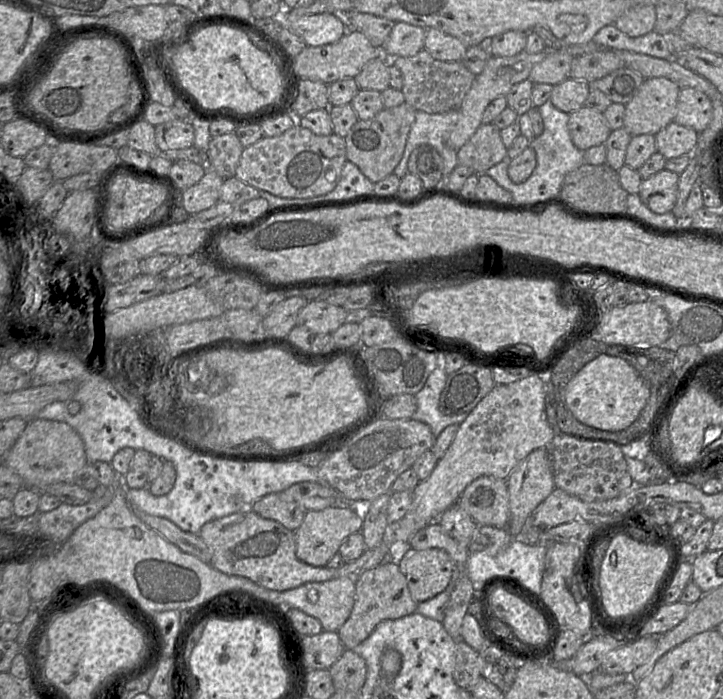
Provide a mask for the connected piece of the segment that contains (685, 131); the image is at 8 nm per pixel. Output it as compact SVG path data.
M672 121L655 135L657 152L666 160L690 155L697 147L698 138L699 133L694 129Z

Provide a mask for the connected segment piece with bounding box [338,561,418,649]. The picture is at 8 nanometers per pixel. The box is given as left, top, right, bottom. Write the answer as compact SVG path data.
M383 562L363 572L355 578L355 587L352 612L338 631L345 649L354 649L361 644L381 622L399 619L417 612L418 602L412 598L406 578L394 562Z

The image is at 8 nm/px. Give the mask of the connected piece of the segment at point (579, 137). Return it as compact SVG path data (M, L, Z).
M585 105L569 114L568 129L574 145L583 152L605 144L612 131L603 113Z

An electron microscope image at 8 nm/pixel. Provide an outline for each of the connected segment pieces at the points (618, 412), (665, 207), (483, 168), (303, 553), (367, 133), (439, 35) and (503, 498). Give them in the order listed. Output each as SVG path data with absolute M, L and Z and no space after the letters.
M605 353L587 363L564 389L564 403L579 422L609 432L622 431L631 426L648 398L649 389L640 374L624 359Z
M662 169L642 180L639 196L642 202L656 214L672 212L677 200L678 182L679 174Z
M493 123L481 124L472 137L457 151L458 165L473 169L476 174L485 172L507 157L508 149L503 144L500 130Z
M348 506L328 507L320 511L307 511L301 526L295 531L296 557L311 566L325 567L338 553L342 543L353 533L361 532L364 520Z
M404 102L396 107L384 108L369 120L358 120L344 138L347 160L355 164L372 183L391 175L403 156L416 111Z
M426 29L424 49L437 60L462 61L468 47L459 39L438 29Z
M481 476L460 495L457 505L479 525L505 529L510 520L509 492L506 480Z

